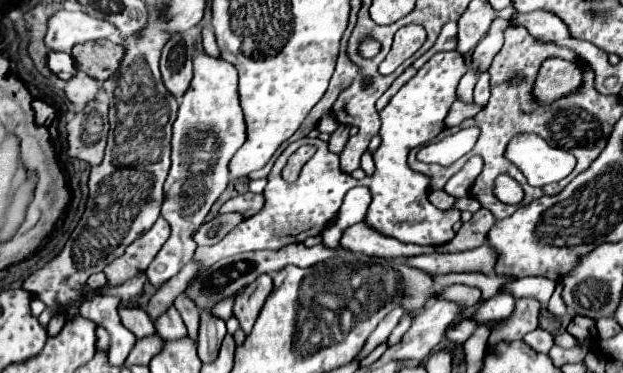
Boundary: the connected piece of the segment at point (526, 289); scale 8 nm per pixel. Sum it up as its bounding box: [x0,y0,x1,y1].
[503,277,556,305]

